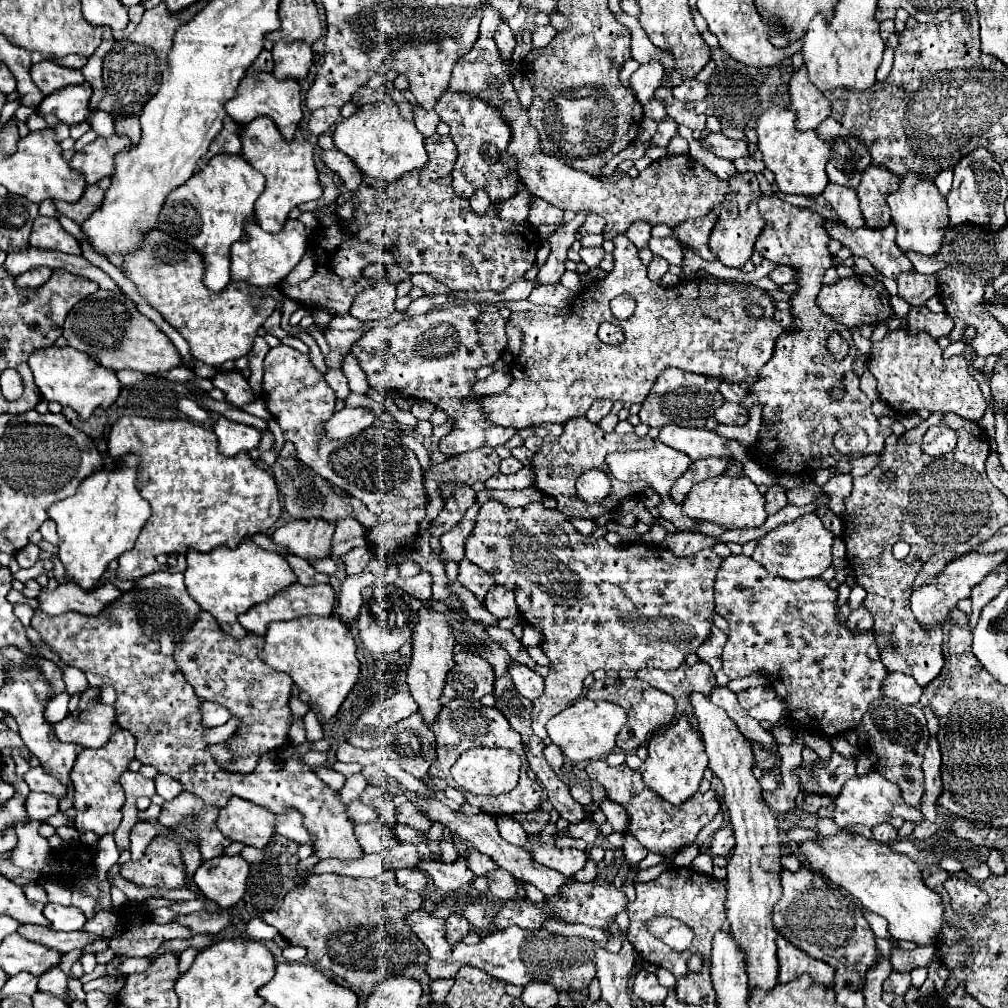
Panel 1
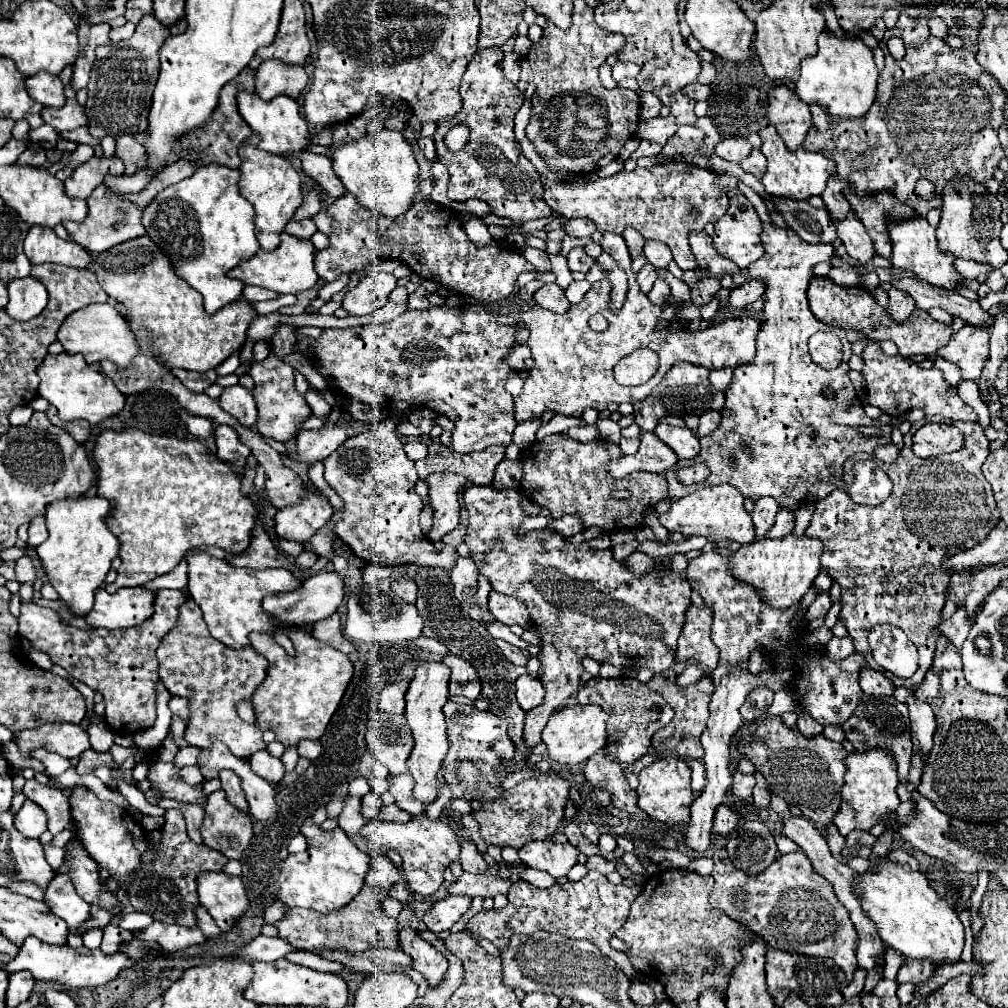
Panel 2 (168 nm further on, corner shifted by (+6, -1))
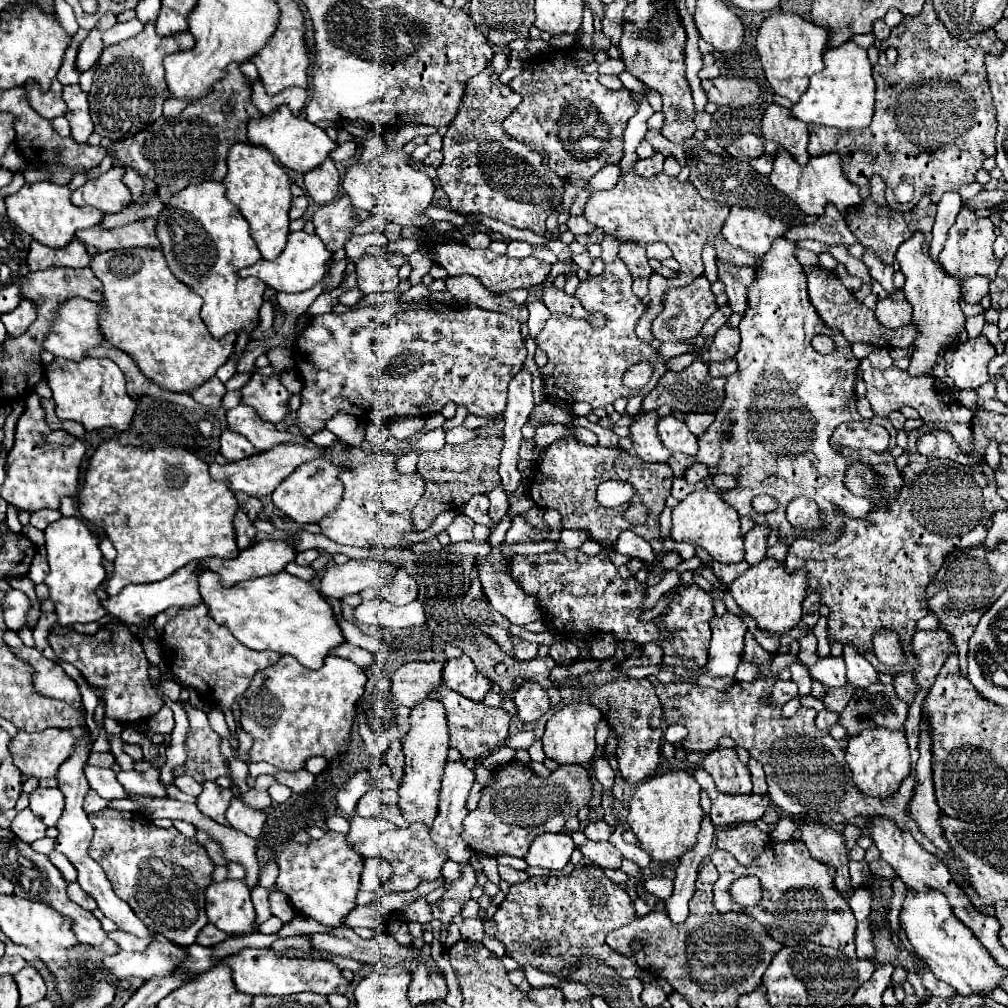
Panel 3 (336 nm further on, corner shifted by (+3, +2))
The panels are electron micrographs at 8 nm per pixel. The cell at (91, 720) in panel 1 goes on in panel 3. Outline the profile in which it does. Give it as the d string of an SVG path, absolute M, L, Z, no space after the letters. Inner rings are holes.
M46 728L42 732L18 732L10 740L10 752L16 768L24 776L54 778L60 764L74 752L76 738L64 728Z

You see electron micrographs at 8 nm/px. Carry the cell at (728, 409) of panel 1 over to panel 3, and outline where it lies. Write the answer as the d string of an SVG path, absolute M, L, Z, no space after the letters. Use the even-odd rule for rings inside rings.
M704 412L704 414L688 414L688 418L686 418L686 424L688 424L688 428L690 428L690 432L694 436L700 436L712 422L714 422L714 414L708 414L708 412Z

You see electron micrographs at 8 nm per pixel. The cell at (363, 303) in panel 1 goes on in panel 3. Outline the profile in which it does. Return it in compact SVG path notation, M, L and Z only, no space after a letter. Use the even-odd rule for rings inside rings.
M364 254L356 262L356 272L358 272L356 288L364 296L378 292L394 292L400 284L398 268L390 266L388 260L380 254Z

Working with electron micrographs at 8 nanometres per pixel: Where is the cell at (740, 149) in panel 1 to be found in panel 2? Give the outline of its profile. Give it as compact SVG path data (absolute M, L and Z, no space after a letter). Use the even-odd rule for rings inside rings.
M729 137L719 141L719 145L715 147L715 153L731 163L741 163L745 157L749 157L749 153L753 151L753 147L743 139L743 137Z

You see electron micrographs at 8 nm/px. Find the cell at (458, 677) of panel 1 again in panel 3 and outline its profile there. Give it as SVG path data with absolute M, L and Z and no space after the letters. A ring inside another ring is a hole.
M468 656L448 660L444 666L442 680L448 688L456 690L458 694L462 694L464 698L470 698L470 700L482 700L486 696L486 692L490 690L488 678L484 678L474 668L474 664L472 664L472 660L468 660Z

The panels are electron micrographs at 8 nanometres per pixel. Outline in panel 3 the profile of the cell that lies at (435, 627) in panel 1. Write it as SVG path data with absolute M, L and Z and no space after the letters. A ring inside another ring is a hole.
M426 696L420 700L410 714L410 732L402 740L402 752L406 756L406 766L404 766L404 780L400 782L398 794L400 794L400 810L408 822L424 822L432 826L432 820L436 818L438 812L438 794L440 794L440 780L444 776L444 766L446 766L446 754L448 754L448 740L450 740L450 730L448 730L448 720L446 720L446 710L440 700L434 696Z

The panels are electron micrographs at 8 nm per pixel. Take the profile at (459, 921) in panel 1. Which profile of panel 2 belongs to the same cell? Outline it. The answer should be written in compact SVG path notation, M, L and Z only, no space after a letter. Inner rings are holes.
M449 895L443 901L433 903L431 911L423 917L423 923L427 925L429 931L433 933L441 933L441 931L449 931L453 923L457 923L457 919L471 907L471 897L467 895Z

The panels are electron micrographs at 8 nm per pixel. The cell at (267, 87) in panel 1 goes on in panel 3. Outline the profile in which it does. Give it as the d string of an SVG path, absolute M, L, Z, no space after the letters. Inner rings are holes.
M280 106L272 114L262 114L258 118L250 118L248 140L256 146L268 148L282 166L298 170L298 172L314 170L336 148L336 142L332 142L322 128L318 128L316 124L310 124L308 120L294 116L288 106Z

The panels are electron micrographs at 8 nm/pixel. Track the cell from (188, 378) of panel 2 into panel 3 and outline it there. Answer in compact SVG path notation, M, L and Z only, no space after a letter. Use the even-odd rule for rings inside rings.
M212 376L212 380L206 380L202 386L198 386L194 392L192 392L192 398L202 404L202 406L210 406L212 410L220 408L220 402L222 402L222 396L226 394L226 388L224 384Z

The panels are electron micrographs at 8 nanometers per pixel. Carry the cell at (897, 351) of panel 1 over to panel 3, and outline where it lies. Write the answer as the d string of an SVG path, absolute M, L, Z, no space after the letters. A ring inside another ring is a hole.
M866 358L860 360L862 378L868 388L868 402L872 404L872 410L876 416L888 416L892 410L900 410L902 406L912 406L918 410L920 418L924 422L970 422L974 412L962 406L956 398L952 398L950 390L938 390L938 382L934 376L908 376L906 370L900 370L896 366L878 370L874 368Z

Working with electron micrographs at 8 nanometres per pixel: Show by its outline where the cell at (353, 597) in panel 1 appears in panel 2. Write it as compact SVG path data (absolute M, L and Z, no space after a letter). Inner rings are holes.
M333 613L331 617L319 621L313 625L313 637L337 651L343 651L345 655L353 655L357 651L357 647L345 639L343 631L341 631L341 619L337 613Z

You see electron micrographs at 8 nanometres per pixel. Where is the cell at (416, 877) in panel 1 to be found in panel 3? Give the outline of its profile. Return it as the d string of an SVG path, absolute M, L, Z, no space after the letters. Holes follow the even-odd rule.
M364 858L360 890L378 890L392 878L392 864L384 858Z

